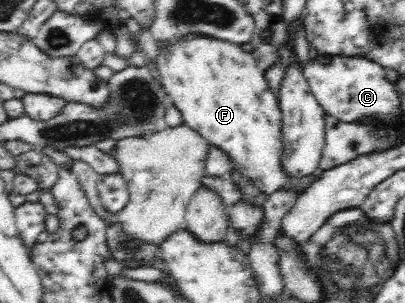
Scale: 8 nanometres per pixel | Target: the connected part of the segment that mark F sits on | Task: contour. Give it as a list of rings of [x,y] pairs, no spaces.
[[[187,35],[178,43],[159,49],[156,59],[160,76],[159,84],[182,114],[184,125],[195,130],[209,146],[215,146],[227,153],[234,170],[243,179],[253,183],[267,198],[275,192],[296,192],[303,196],[321,170],[307,176],[291,176],[283,168],[282,158],[286,151],[283,141],[283,117],[278,93],[267,83],[265,72],[261,71],[251,53],[240,45],[226,40],[212,39],[203,35]]]

